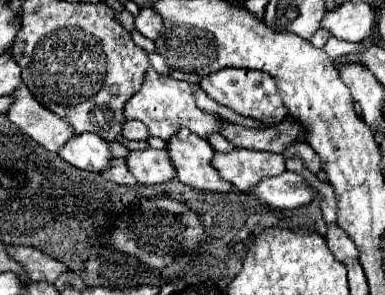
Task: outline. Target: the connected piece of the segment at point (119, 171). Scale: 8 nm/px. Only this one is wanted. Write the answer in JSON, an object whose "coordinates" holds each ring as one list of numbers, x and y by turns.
{"coordinates":[[114,159,112,167,108,169,108,173,102,175,106,181,118,183,118,185,136,185,134,175,128,171,128,165,124,159]]}

